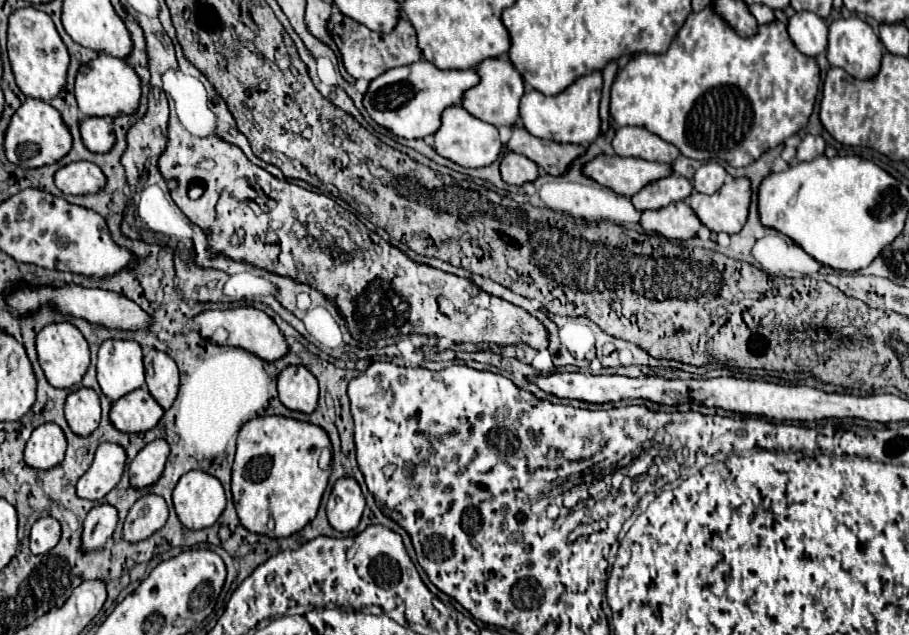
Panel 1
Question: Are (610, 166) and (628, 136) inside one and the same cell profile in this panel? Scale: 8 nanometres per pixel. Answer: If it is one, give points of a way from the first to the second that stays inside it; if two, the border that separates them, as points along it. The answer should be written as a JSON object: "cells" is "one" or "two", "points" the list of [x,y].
{"cells":"two","points":[[615,154],[619,155],[620,157],[635,157],[638,159],[644,159],[644,161],[651,161],[671,166]]}

